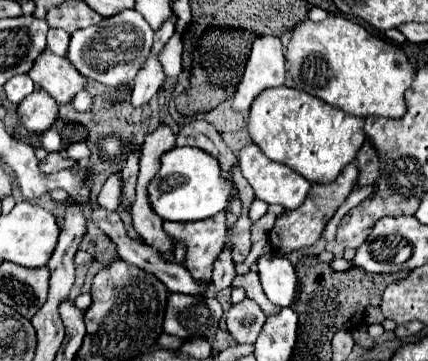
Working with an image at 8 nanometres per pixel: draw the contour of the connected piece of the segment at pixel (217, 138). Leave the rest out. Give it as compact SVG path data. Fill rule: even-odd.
M193 120L189 124L183 124L177 134L177 146L195 146L203 152L217 158L221 166L221 176L227 180L233 180L233 166L239 164L237 156L229 150L229 146L223 142L221 134L215 130L213 124L207 120Z

